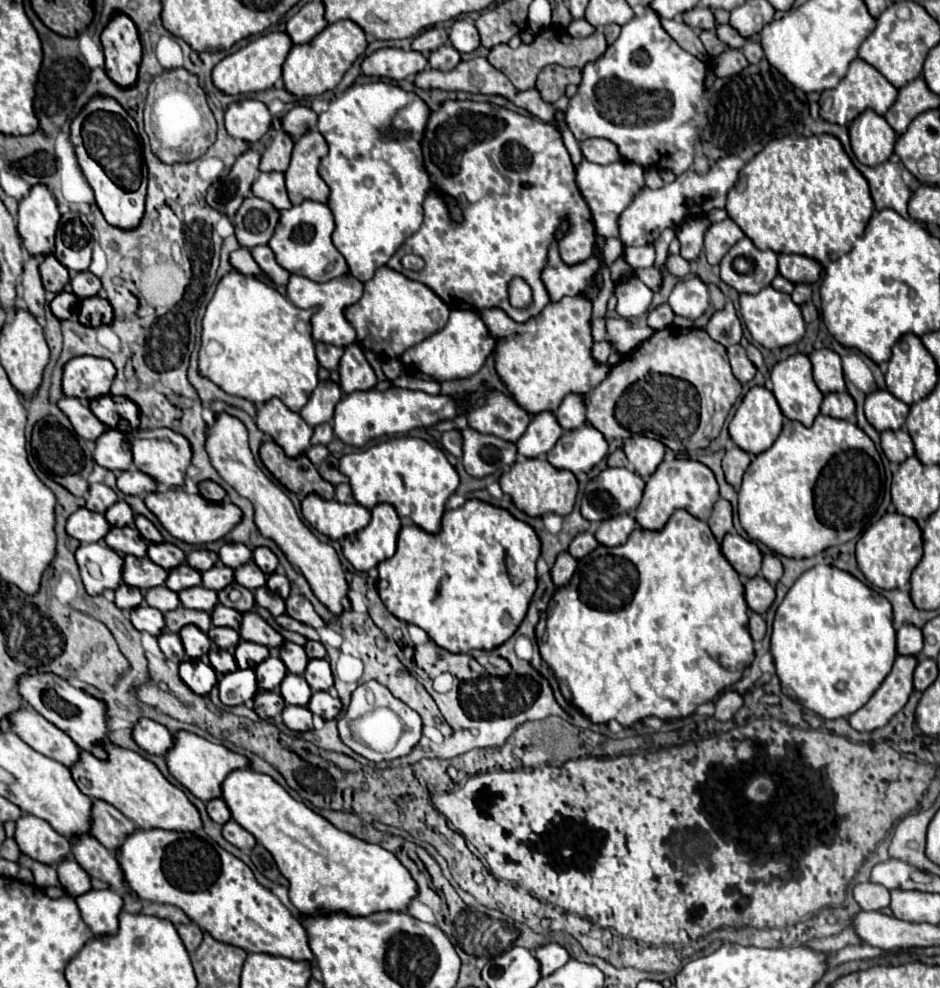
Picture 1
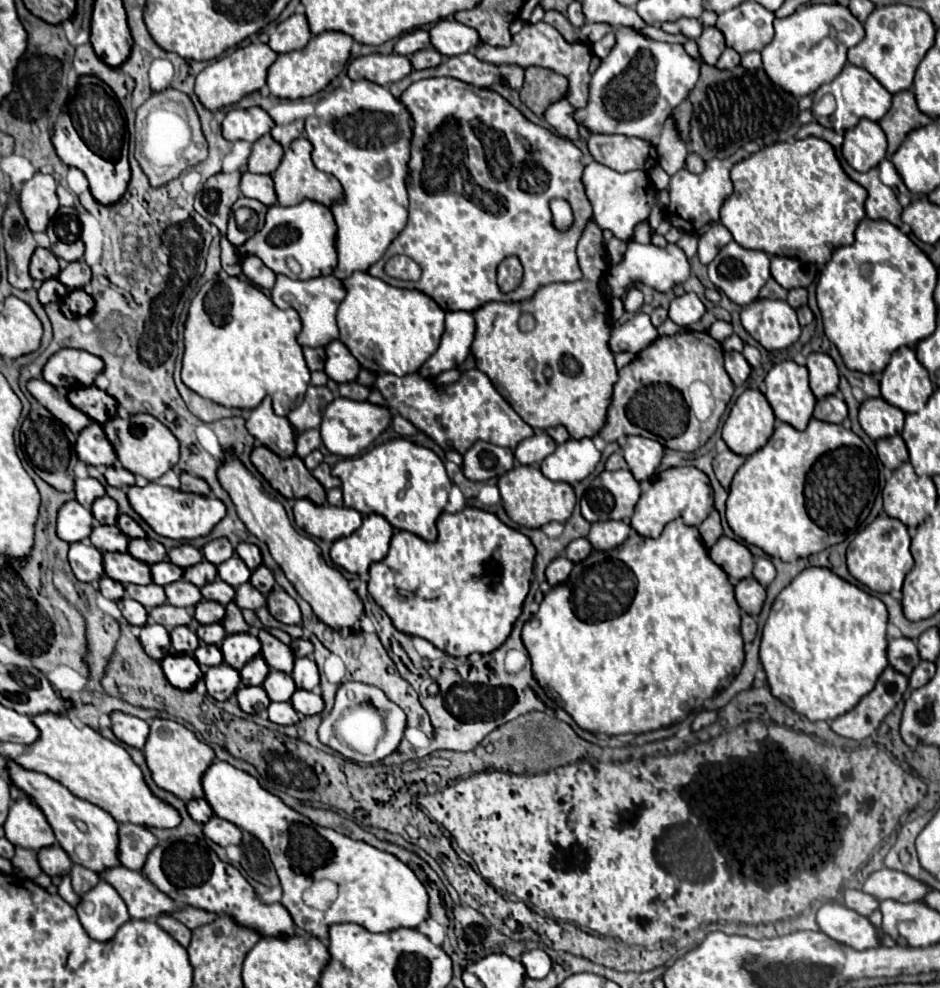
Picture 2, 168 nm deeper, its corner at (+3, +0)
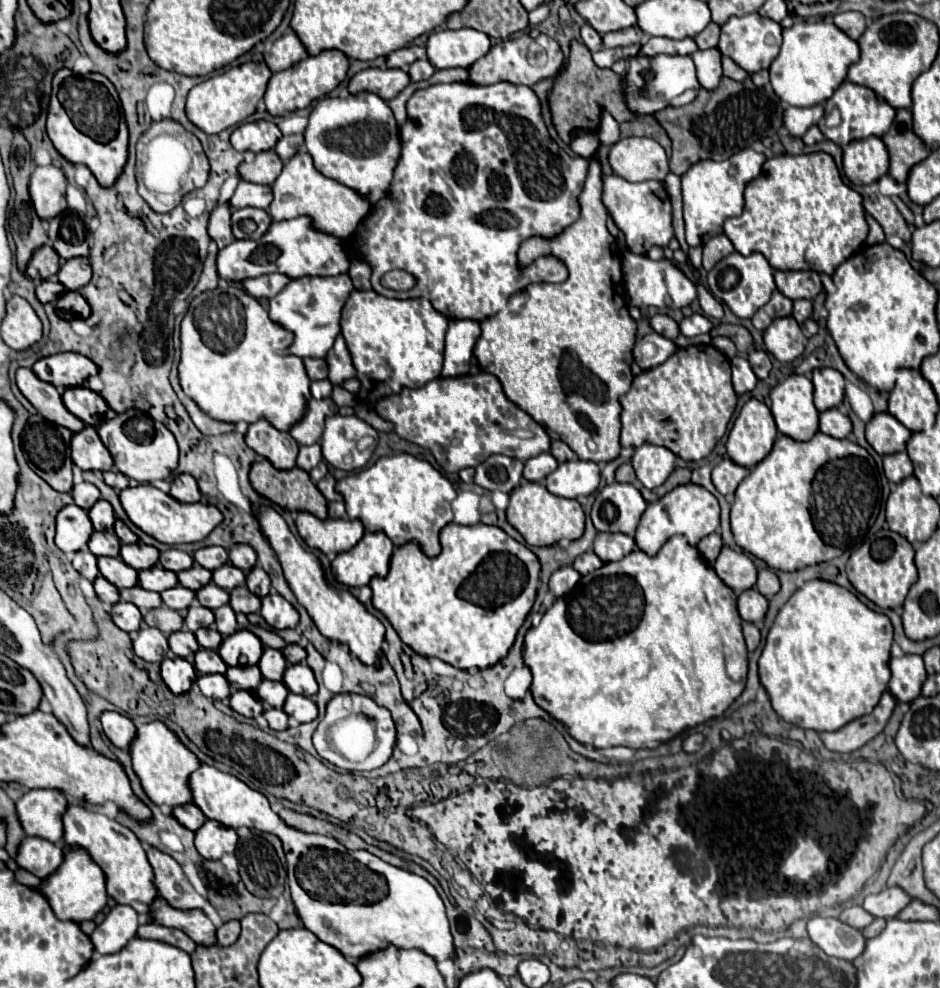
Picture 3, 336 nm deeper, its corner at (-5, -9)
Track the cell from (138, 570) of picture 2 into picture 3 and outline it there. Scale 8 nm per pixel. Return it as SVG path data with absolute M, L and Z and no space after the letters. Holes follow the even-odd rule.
M98 557L98 571L118 589L138 585L138 571L118 557Z

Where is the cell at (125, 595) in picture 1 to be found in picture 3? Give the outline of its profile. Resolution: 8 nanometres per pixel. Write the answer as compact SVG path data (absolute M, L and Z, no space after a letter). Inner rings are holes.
M98 575L98 577L94 579L92 585L94 585L94 591L96 591L96 595L98 595L100 601L110 603L110 605L114 605L114 603L120 601L120 597L118 597L118 589L116 589L110 581L106 581L102 575Z

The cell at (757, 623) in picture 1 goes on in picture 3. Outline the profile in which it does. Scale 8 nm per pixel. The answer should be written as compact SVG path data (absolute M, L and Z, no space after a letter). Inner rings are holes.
M742 623L742 633L744 633L744 641L748 651L752 653L758 645L760 645L760 631L752 625L752 623Z

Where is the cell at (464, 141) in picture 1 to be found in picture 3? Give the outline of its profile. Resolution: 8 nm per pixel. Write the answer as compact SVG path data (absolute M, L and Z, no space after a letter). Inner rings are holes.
M442 83L442 85L432 85L426 89L418 89L410 101L408 101L408 117L418 119L420 127L416 127L412 121L406 121L402 125L402 151L398 165L394 169L392 177L392 187L380 203L374 203L368 217L360 223L360 227L354 231L352 237L344 239L344 247L352 247L352 257L364 259L372 267L372 289L384 297L398 297L398 299L410 299L410 297L424 297L428 299L436 311L440 311L444 317L450 319L474 319L482 321L494 313L498 313L504 307L504 301L528 287L530 283L562 283L568 279L568 269L564 263L560 263L556 257L540 257L532 261L528 267L518 265L518 247L524 239L540 235L540 237L554 237L558 235L564 227L574 223L580 215L580 205L578 205L578 195L584 187L584 179L588 173L588 161L582 157L570 157L564 149L560 149L554 139L548 133L546 123L542 121L540 115L540 99L536 93L526 87L526 85L514 85L514 83L494 83L494 85L474 85L474 83ZM392 269L402 269L414 275L416 285L410 291L390 291L380 285L380 279L386 271Z

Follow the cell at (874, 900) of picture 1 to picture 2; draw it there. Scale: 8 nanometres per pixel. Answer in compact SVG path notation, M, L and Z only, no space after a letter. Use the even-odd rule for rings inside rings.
M848 888L844 892L844 904L846 904L846 908L852 908L852 910L860 912L862 916L870 916L878 908L880 902L876 902L876 898L872 898L870 894L864 894L862 890Z

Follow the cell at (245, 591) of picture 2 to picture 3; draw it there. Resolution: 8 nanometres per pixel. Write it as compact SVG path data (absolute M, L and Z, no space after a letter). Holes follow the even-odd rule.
M246 585L234 587L230 591L230 607L234 609L234 613L256 613L260 611L260 599L256 595L252 595Z

